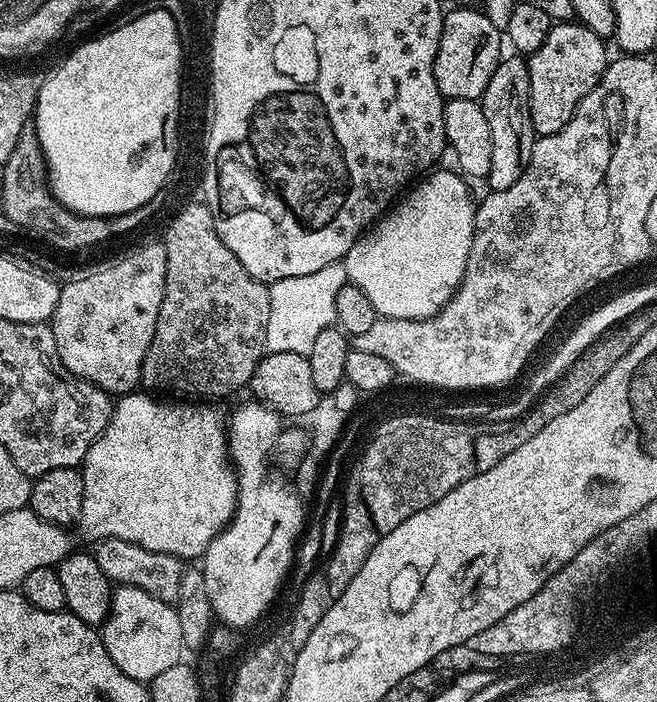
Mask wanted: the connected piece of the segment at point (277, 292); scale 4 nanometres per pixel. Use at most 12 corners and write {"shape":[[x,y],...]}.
{"shape":[[343,263],[268,285],[265,349],[307,356],[337,323]]}

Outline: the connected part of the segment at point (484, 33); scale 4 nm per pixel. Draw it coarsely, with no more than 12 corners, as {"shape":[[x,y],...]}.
{"shape":[[479,7],[445,11],[434,82],[480,100],[502,32]]}

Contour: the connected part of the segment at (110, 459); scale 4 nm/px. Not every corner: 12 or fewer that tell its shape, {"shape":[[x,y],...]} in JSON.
{"shape":[[121,395],[82,465],[92,542],[203,557],[236,512],[226,416]]}

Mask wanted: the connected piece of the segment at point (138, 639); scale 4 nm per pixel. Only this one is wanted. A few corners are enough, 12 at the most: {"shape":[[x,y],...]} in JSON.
{"shape":[[117,585],[100,633],[115,665],[151,682],[183,659],[175,607]]}

